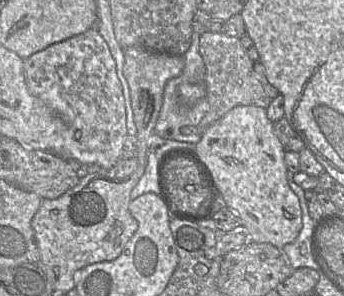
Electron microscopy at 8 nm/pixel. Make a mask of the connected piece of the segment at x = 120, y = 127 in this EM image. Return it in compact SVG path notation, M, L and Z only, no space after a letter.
M96 27L55 43L23 60L29 92L54 110L68 126L61 157L111 171L127 136L125 101L116 63Z

